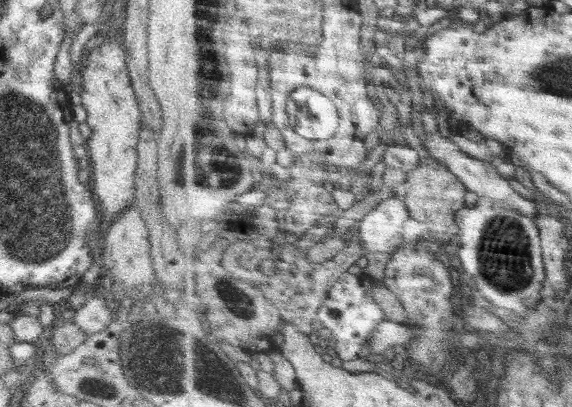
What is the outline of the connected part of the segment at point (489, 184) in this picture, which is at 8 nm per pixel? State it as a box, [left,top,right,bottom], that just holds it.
[426,132,541,223]

